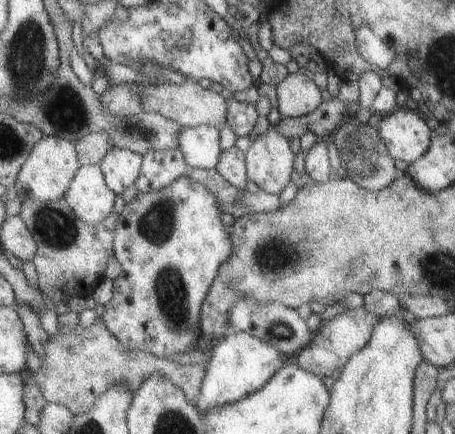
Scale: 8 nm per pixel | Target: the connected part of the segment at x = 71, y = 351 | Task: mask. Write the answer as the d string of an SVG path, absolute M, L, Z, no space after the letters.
M97 318L86 327L77 325L68 333L57 331L50 336L44 349L46 351L44 357L40 358L40 369L33 373L34 382L38 384L48 402L66 405L74 414L88 412L112 385L118 385L118 381L129 386L135 394L145 384L146 379L156 373L170 378L170 381L184 391L190 403L195 405L195 395L202 389L209 362L178 363L171 358L161 358L142 350L126 349L109 330L103 318Z

